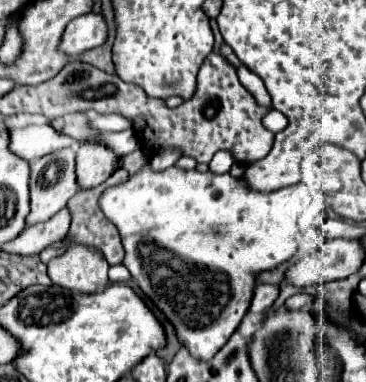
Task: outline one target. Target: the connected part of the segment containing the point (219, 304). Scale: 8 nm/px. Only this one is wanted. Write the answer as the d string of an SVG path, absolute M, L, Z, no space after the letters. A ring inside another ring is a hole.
M146 164L138 174L130 176L128 182L114 186L110 190L106 190L100 198L100 208L106 214L106 218L110 222L116 224L116 228L120 230L122 236L122 244L126 250L124 256L124 266L130 270L132 278L138 282L138 286L142 288L142 292L152 300L152 304L168 318L168 322L174 326L178 342L198 360L210 360L230 338L230 334L238 328L240 320L244 318L244 314L248 312L252 294L254 294L254 274L262 272L262 270L270 270L282 262L286 262L290 256L294 256L296 252L296 232L298 232L298 216L302 214L302 208L306 206L308 200L308 190L306 186L298 184L298 186L286 186L282 190L274 190L270 194L258 194L252 190L246 190L246 186L238 180L232 178L230 174L200 174L198 170L180 170L180 168L168 168L164 172L152 172L150 166Z

